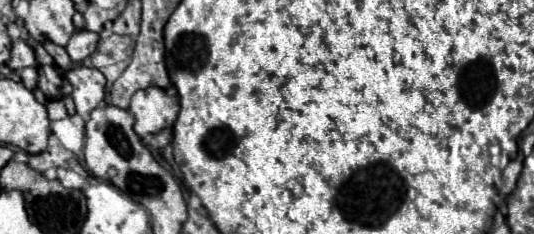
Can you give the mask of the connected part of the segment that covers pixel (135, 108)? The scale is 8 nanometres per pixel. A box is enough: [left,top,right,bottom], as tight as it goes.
[129,86,179,138]

